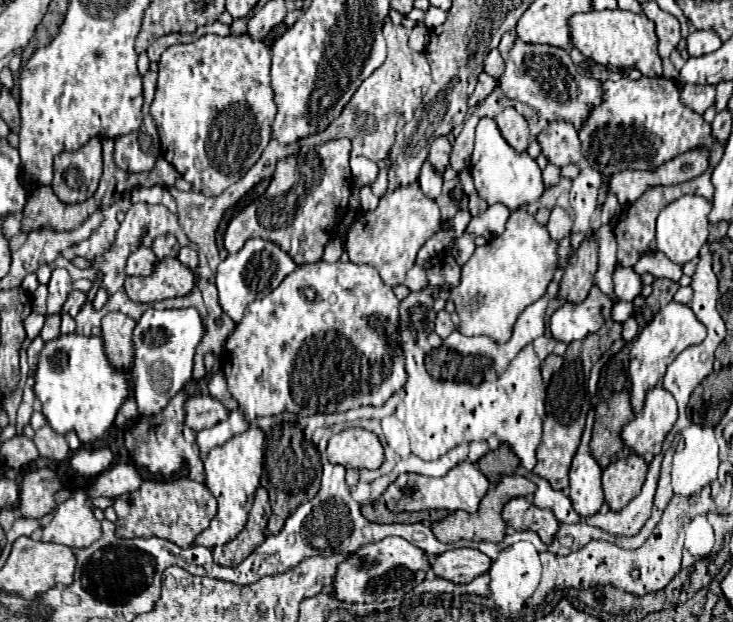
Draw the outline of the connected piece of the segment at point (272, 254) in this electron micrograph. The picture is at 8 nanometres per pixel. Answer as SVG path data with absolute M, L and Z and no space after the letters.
M251 238L251 240L245 242L245 246L239 252L229 254L217 266L215 286L219 290L219 304L235 322L241 322L247 304L253 302L259 294L261 278L263 278L263 282L269 282L269 286L273 290L283 282L283 278L287 274L291 274L297 268L299 266L293 262L293 258L289 258L289 254L285 254L285 250L281 250L275 242L269 242L269 240L263 240L263 238Z

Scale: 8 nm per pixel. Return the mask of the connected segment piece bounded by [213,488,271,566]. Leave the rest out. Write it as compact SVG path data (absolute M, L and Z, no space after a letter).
M265 488L255 492L255 502L249 512L249 520L237 538L223 544L213 552L213 558L219 566L239 566L267 536L267 520L271 516L269 496Z

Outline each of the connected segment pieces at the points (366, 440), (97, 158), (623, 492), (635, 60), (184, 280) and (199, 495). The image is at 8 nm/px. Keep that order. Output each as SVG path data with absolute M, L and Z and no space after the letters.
M349 428L331 436L327 454L331 464L341 464L353 470L375 470L385 460L379 438L365 428Z
M91 138L75 152L61 152L55 158L53 192L65 204L85 202L97 190L101 178L101 140Z
M629 454L629 458L617 460L603 470L605 502L613 512L623 510L641 492L645 474L647 464L637 454Z
M589 10L583 14L573 14L567 20L571 44L587 58L593 58L597 64L607 66L609 70L629 70L637 68L643 76L661 76L663 64L657 52L657 36L653 22L643 14L633 14L627 10Z
M163 258L149 276L127 276L125 292L133 302L157 302L187 296L195 288L193 272L177 258Z
M177 478L167 482L145 480L139 490L123 494L113 504L117 512L119 538L149 538L157 536L177 544L179 548L189 548L197 534L201 534L217 514L217 500L205 484L193 482L191 478Z

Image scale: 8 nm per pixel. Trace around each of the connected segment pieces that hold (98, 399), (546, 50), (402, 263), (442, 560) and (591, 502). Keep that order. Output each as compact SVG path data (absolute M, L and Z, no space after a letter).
M63 334L55 340L49 340L43 350L39 352L39 362L35 370L35 396L43 404L43 416L47 418L49 426L57 434L67 434L67 432L77 432L81 444L93 444L105 436L109 426L113 424L119 406L123 400L129 396L129 378L131 374L115 370L105 352L103 352L103 340L99 336L77 336L77 334Z
M515 40L513 50L505 62L505 72L499 78L503 92L519 102L535 108L545 120L567 120L575 128L581 128L583 120L595 104L601 102L601 82L577 72L569 52L557 46L535 46Z
M419 182L399 186L393 192L385 192L379 206L369 212L359 212L347 230L345 252L353 264L371 264L377 268L381 280L387 286L403 284L407 270L415 264L421 246L441 230L441 212L435 200L421 194Z
M459 548L449 550L433 558L431 568L439 578L451 580L455 584L469 584L475 576L485 574L491 566L491 558L487 558L479 550Z
M590 408L579 448L575 452L575 458L573 458L573 464L571 464L571 470L569 470L569 482L571 482L569 484L569 488L571 488L569 498L573 502L575 512L581 518L597 514L601 504L603 504L601 468L589 452L594 419L595 410Z

